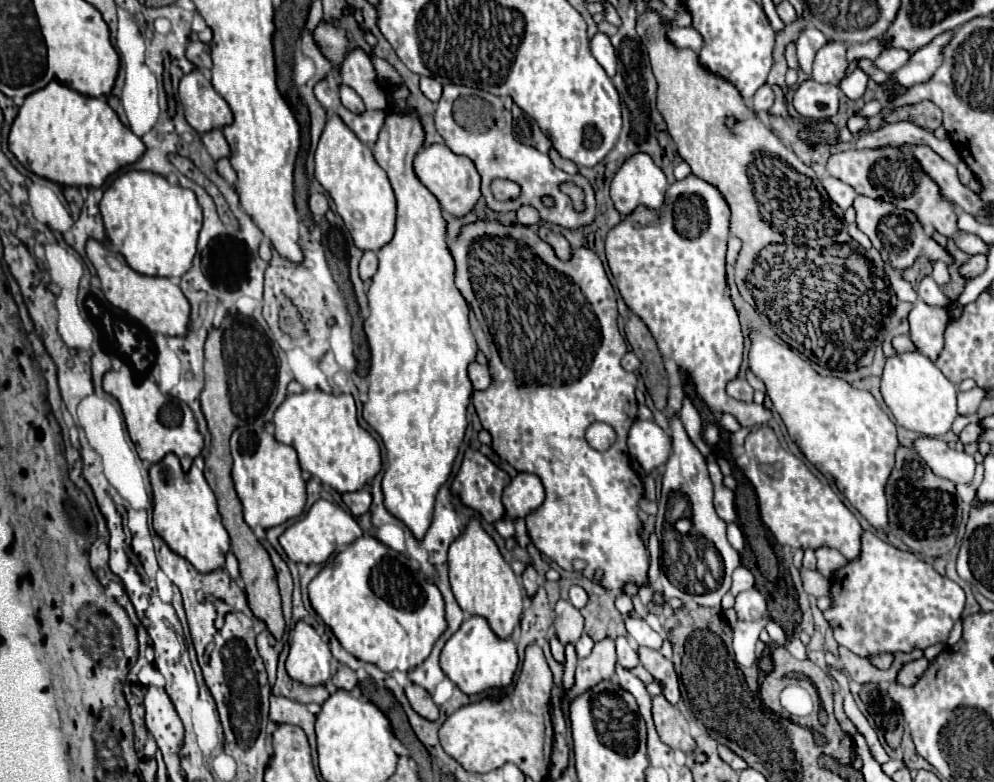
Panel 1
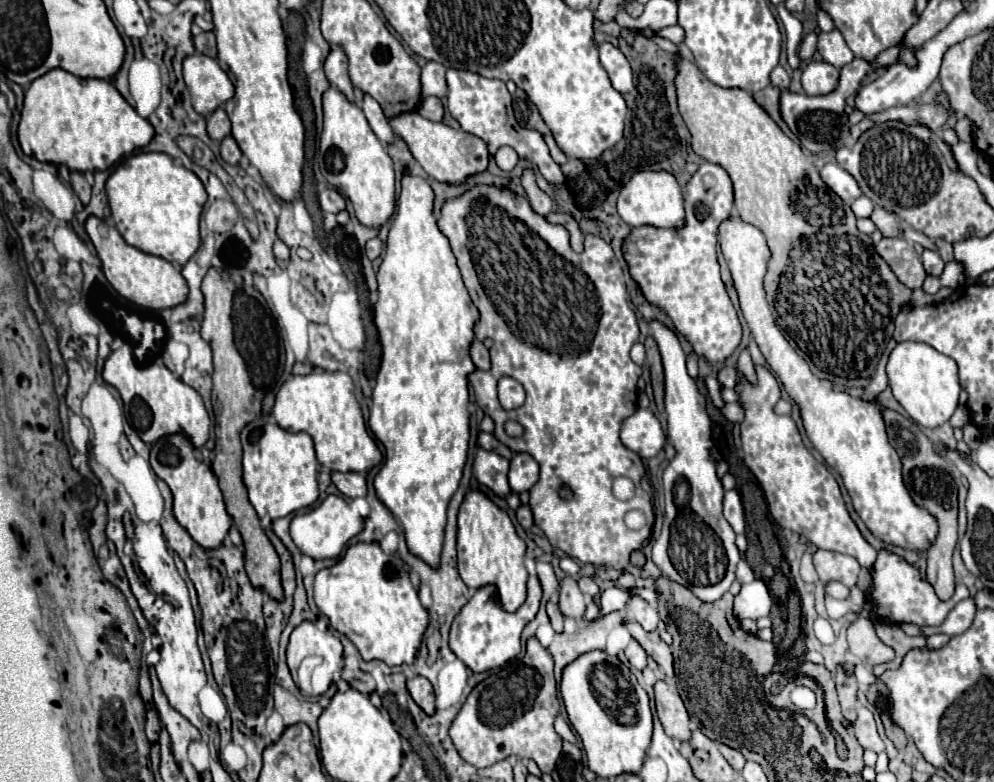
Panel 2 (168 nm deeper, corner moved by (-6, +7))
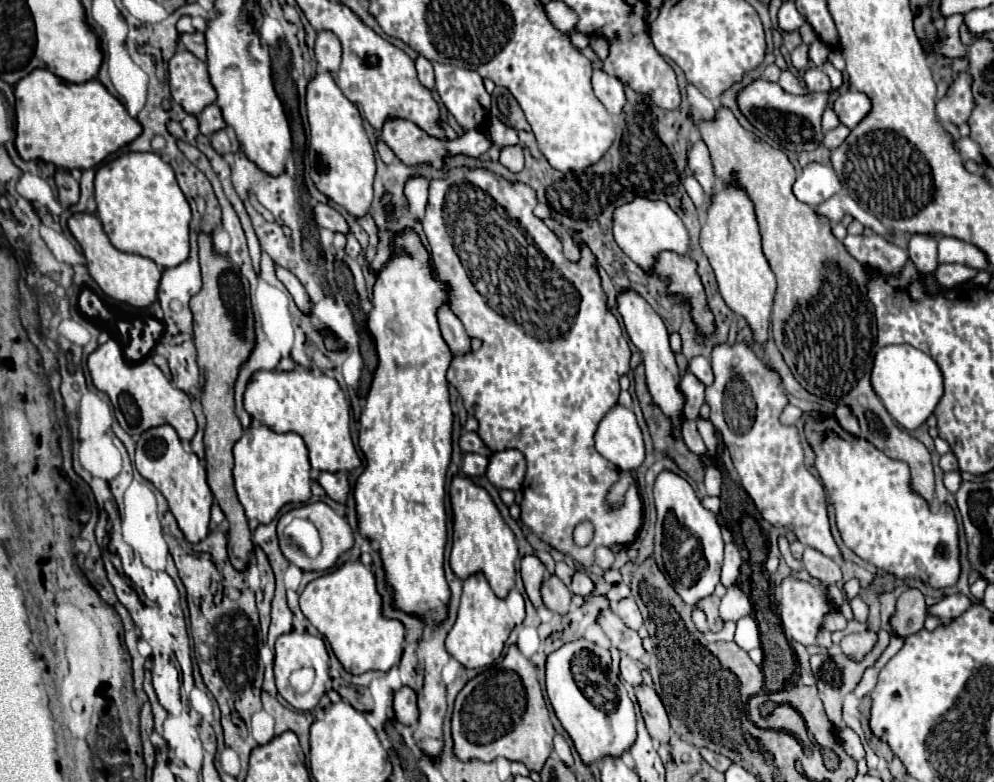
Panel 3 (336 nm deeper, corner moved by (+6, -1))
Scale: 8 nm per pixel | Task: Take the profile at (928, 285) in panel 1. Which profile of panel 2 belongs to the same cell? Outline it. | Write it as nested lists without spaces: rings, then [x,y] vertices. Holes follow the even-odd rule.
[[[924,249],[924,253],[922,253],[922,265],[924,265],[924,271],[932,277],[940,277],[944,271],[944,261],[940,259],[940,255],[934,251],[928,251],[928,249]]]

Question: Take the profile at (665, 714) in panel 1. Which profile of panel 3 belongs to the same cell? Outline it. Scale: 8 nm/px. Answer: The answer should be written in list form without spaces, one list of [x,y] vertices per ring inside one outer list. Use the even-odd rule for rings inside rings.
[[[638,685],[636,699],[638,699],[638,705],[640,705],[640,711],[642,711],[650,737],[656,743],[666,743],[670,739],[670,723],[668,723],[666,709],[664,709],[660,697],[656,695],[656,691],[652,687]]]

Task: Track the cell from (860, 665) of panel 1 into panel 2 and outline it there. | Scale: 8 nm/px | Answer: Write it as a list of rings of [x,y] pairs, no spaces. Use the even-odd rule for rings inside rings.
[[[858,615],[858,619],[848,627],[848,645],[850,651],[870,667],[894,659],[894,651],[878,639],[874,623],[862,615]]]

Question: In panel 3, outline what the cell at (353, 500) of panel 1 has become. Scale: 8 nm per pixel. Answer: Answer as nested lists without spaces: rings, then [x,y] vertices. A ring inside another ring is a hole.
[[[322,471],[320,477],[318,477],[318,483],[324,487],[328,497],[332,497],[334,501],[338,501],[338,503],[346,501],[350,485],[348,485],[348,477],[346,477],[344,471],[336,471],[336,473]]]

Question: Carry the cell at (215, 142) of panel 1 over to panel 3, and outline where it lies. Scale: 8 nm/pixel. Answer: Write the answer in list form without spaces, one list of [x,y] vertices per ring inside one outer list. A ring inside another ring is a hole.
[[[216,103],[208,105],[200,115],[198,115],[198,121],[200,121],[200,131],[204,135],[212,135],[214,131],[218,129],[224,129],[226,123],[224,123],[224,117],[222,117],[222,111]]]

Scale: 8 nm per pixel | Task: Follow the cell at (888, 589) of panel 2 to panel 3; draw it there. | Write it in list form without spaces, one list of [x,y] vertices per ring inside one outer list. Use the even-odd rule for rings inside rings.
[[[956,593],[956,595],[944,597],[940,603],[932,605],[932,607],[930,607],[930,613],[942,617],[944,621],[952,621],[952,619],[956,619],[958,615],[962,615],[970,605],[972,605],[972,601],[970,601],[966,595]]]

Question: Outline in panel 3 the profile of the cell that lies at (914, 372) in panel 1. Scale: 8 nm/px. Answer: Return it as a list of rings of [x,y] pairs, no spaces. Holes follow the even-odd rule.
[[[886,345],[878,349],[872,367],[872,387],[886,411],[904,429],[918,429],[936,409],[940,393],[944,391],[942,373],[936,361],[912,345]]]

